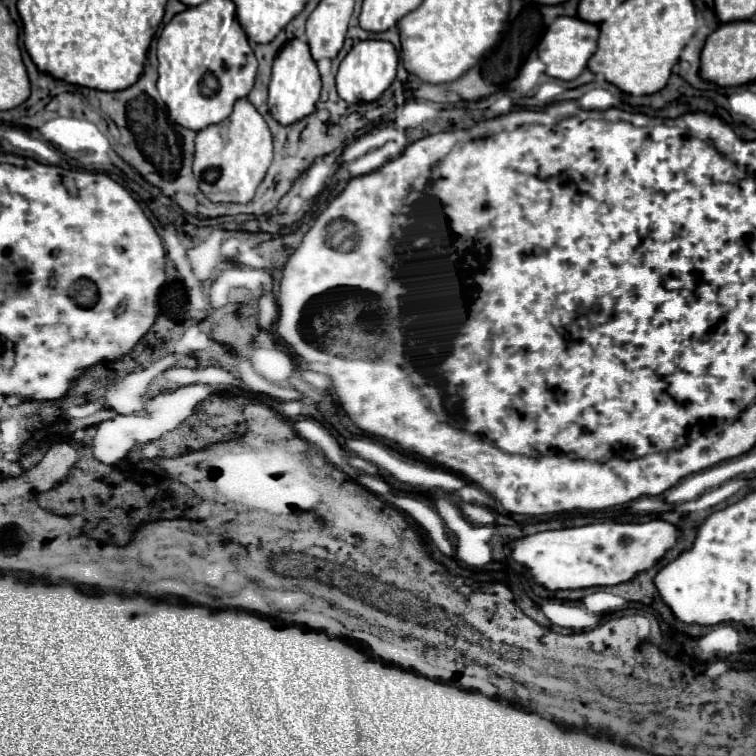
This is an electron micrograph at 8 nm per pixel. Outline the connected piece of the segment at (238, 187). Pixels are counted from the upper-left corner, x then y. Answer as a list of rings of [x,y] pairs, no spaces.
[[[239,99],[233,113],[219,125],[197,133],[193,173],[203,195],[213,203],[249,203],[273,159],[273,139],[265,119],[247,101]]]

